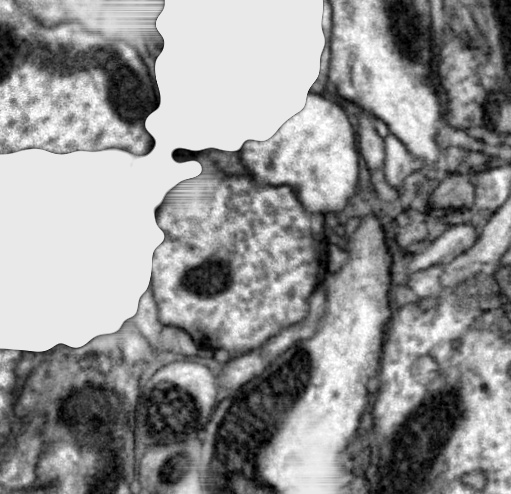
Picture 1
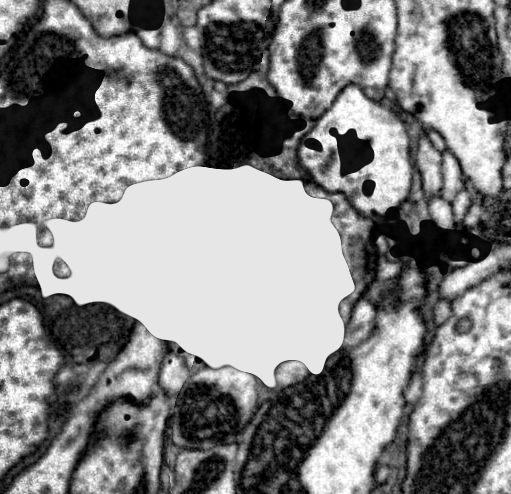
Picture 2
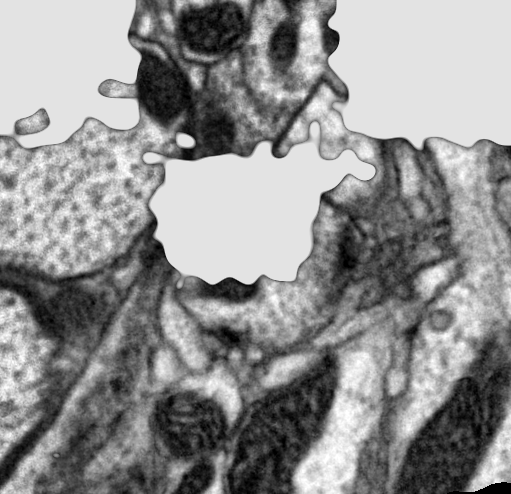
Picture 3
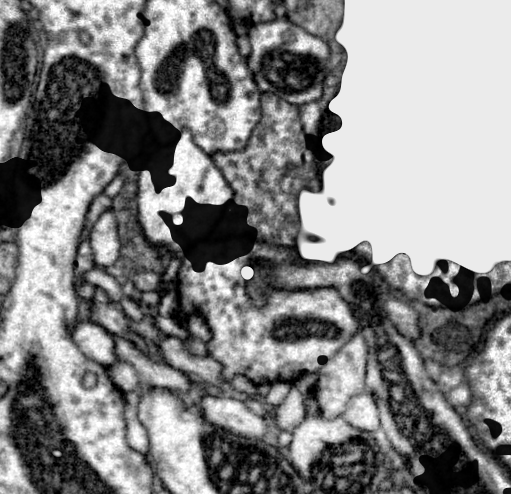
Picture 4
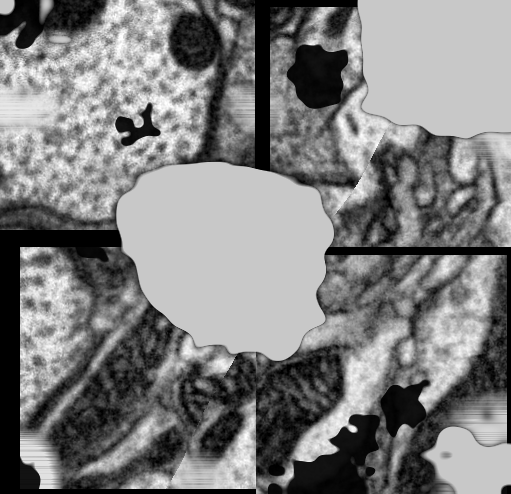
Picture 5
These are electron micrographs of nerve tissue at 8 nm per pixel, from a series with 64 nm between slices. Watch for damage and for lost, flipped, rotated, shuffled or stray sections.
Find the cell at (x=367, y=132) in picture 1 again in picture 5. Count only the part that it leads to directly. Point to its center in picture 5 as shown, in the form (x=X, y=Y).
(x=464, y=151)

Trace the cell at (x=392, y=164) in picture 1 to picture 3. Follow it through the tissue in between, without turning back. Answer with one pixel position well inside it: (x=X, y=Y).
(x=429, y=194)

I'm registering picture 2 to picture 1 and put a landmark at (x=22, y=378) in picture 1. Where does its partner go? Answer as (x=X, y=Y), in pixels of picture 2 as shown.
(x=58, y=389)

